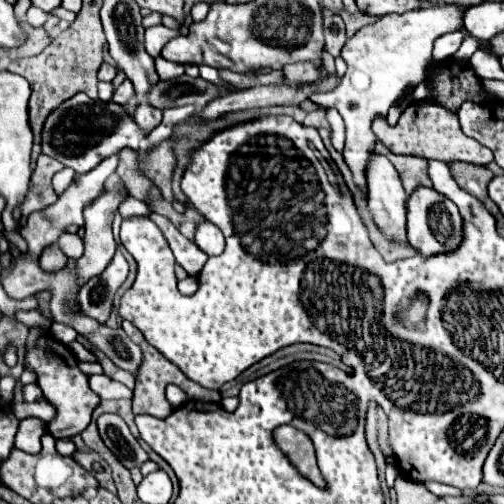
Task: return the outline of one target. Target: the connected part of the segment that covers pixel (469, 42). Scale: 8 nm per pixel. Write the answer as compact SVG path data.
M472 36L465 38L453 58L461 61L469 60L473 53L478 49L478 41L477 38Z

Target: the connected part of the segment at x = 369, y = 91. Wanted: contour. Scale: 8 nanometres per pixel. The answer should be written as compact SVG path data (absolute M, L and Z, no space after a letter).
M445 4L445 8L417 8L405 14L385 14L375 24L361 28L349 38L341 50L347 62L347 72L339 86L325 94L313 94L311 100L323 108L337 108L347 126L345 162L349 164L355 184L365 190L365 166L375 146L375 134L371 122L375 116L387 116L389 106L409 86L417 86L425 80L423 68L431 60L433 42L437 36L455 32L463 26L463 8Z

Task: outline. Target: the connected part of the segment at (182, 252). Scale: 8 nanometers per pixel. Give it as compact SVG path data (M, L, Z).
M157 212L151 214L153 222L161 228L163 236L167 238L173 254L175 254L175 260L187 270L189 276L198 276L203 266L207 262L207 254L199 250L199 246L191 240L187 240L175 226L171 220L167 220L165 216L159 216Z

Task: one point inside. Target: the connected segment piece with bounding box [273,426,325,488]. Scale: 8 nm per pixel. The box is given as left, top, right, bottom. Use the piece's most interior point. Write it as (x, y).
(297, 446)

